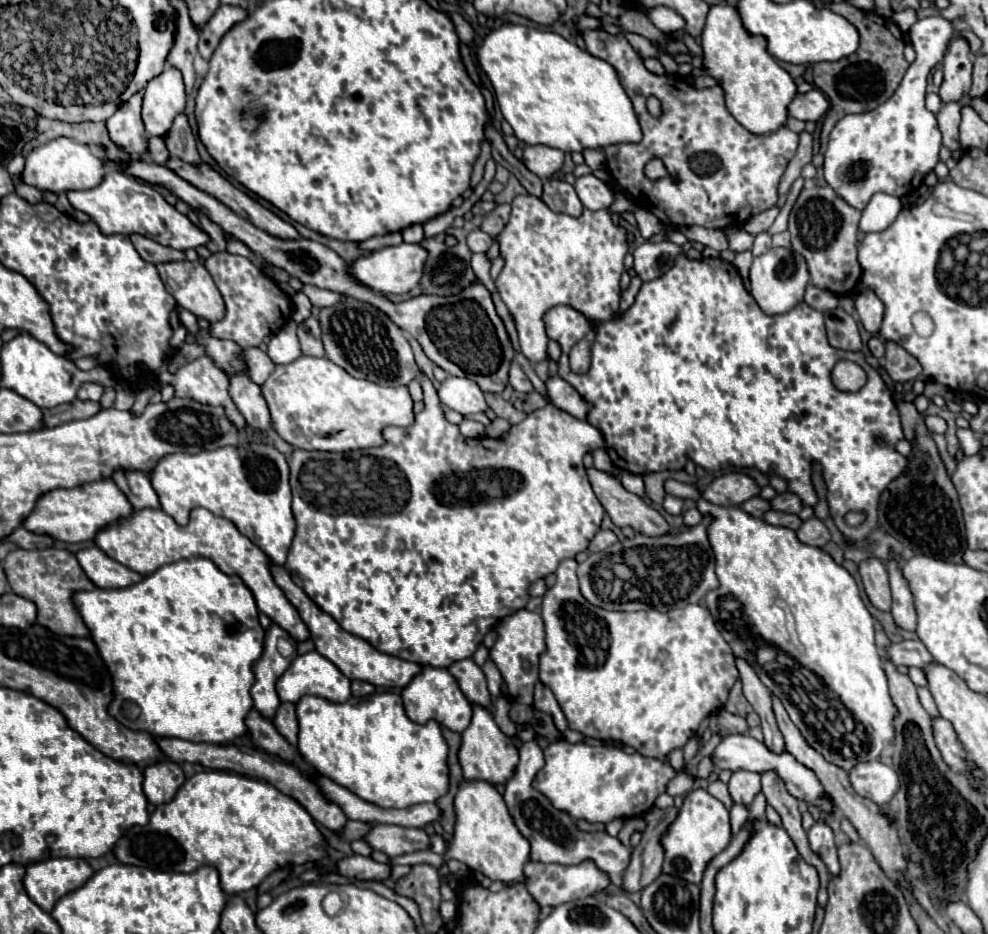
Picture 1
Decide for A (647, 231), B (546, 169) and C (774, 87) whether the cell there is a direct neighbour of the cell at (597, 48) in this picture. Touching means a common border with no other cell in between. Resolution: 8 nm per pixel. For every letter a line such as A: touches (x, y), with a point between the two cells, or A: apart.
A: touches (653, 213)
B: apart
C: touches (740, 122)

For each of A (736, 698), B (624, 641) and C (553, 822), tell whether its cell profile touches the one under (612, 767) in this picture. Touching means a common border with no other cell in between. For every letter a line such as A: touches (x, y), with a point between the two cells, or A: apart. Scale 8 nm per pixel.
A: apart
B: touches (647, 756)
C: touches (545, 794)

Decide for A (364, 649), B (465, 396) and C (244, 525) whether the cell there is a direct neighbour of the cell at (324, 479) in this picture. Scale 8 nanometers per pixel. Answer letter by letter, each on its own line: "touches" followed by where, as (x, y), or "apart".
A: touches (344, 628)
B: touches (438, 398)
C: touches (291, 508)

